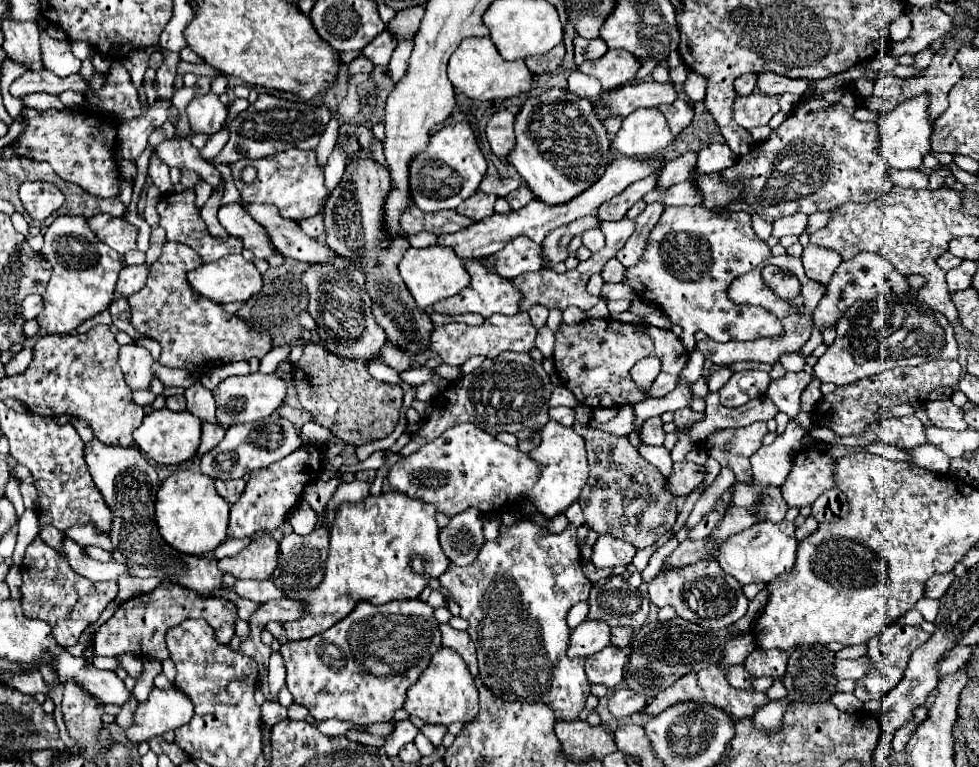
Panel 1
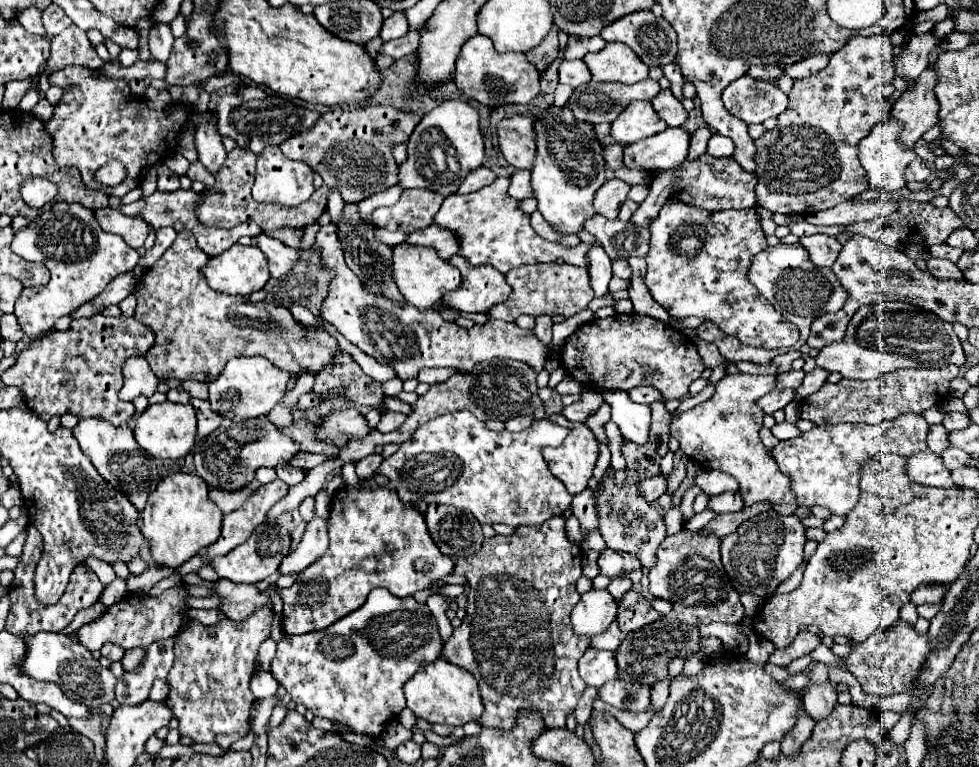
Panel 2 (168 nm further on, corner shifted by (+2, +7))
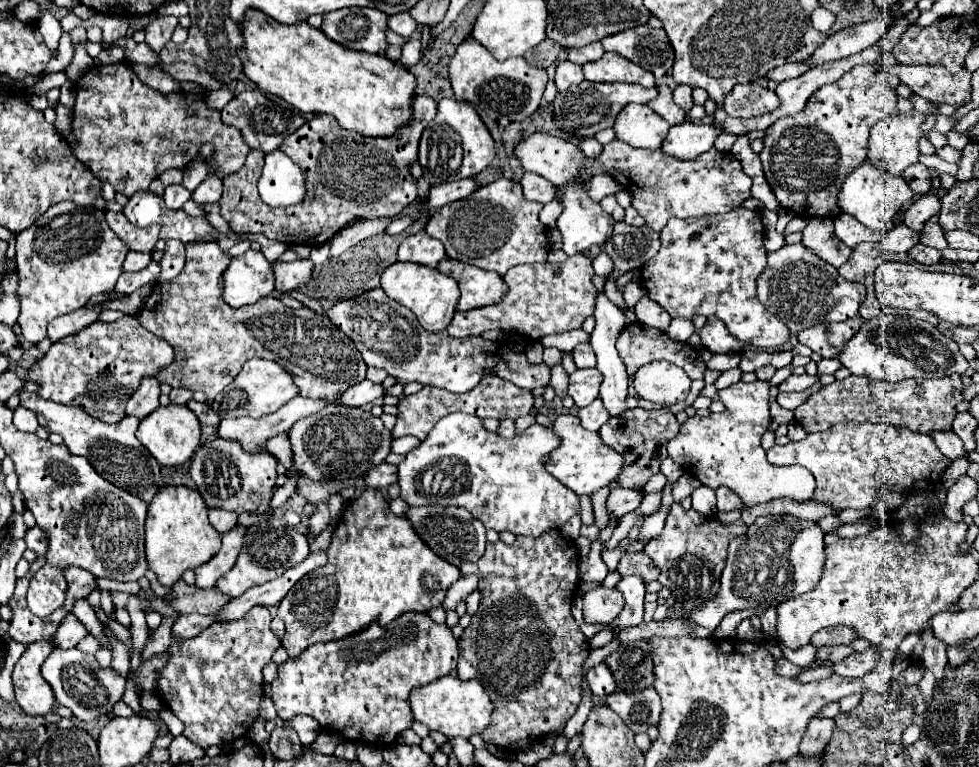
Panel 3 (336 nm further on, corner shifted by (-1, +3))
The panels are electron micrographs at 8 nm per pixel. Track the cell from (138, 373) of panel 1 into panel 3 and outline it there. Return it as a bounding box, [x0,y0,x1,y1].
[125,378,159,420]

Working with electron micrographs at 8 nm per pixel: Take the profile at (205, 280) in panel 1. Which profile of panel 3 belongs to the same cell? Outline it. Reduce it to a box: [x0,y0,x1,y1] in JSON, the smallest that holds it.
[223,250,275,308]

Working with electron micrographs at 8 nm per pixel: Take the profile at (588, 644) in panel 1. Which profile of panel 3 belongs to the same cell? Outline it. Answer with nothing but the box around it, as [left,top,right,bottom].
[583,584,623,624]

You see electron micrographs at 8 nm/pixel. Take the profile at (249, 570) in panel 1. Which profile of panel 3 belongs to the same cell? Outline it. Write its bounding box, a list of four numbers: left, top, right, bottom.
[215,516,309,598]

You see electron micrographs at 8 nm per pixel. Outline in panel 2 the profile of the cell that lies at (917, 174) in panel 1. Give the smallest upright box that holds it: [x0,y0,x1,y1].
[904,160,930,182]

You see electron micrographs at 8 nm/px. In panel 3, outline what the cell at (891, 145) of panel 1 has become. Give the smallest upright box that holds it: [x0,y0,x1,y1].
[837,162,913,232]

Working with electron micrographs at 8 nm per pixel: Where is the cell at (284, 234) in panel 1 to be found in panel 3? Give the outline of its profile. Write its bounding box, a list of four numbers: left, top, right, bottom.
[327,288,551,392]

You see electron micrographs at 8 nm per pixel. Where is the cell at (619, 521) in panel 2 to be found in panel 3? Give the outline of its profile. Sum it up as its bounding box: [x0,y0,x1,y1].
[619,552,659,582]

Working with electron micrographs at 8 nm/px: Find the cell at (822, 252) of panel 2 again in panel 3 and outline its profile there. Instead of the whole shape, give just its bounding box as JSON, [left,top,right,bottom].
[803,218,853,268]

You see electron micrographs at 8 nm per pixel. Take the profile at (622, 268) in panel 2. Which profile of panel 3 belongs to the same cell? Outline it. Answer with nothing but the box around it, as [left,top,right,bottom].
[623,282,645,310]

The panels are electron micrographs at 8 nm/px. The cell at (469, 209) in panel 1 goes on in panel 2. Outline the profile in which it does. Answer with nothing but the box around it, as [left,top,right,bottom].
[436,178,558,274]

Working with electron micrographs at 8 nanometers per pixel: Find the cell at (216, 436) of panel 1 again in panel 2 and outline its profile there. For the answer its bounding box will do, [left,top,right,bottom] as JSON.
[190,398,222,438]

